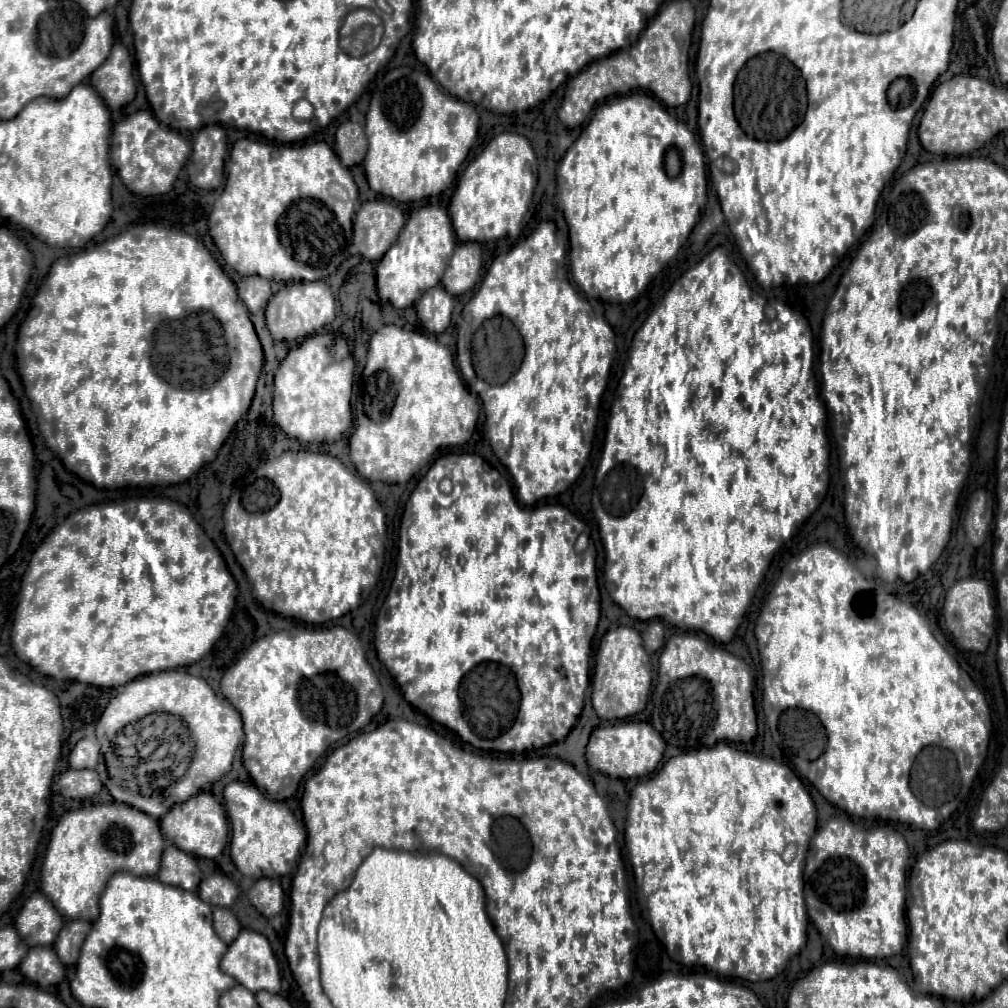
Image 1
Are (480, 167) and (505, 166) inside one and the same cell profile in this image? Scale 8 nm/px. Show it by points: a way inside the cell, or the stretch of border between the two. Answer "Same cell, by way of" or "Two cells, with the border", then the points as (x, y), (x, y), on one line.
Same cell, by way of (492, 167)

